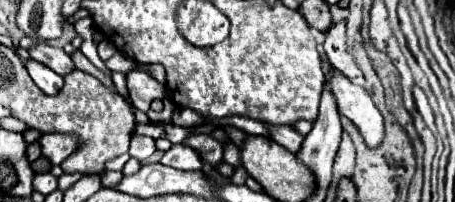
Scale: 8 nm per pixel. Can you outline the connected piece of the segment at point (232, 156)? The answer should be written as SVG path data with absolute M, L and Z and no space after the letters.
M229 140L224 145L224 161L234 167L241 167L240 149L235 146L235 144Z

